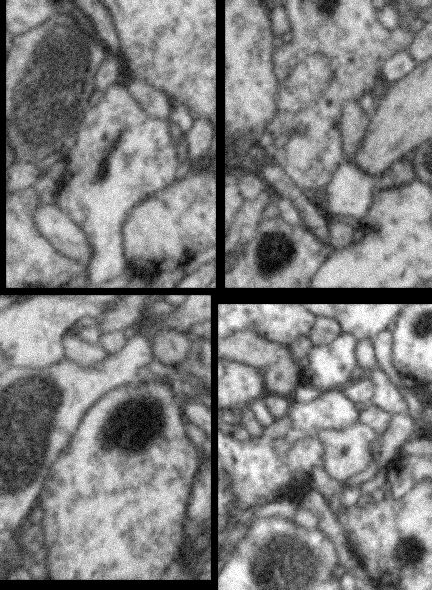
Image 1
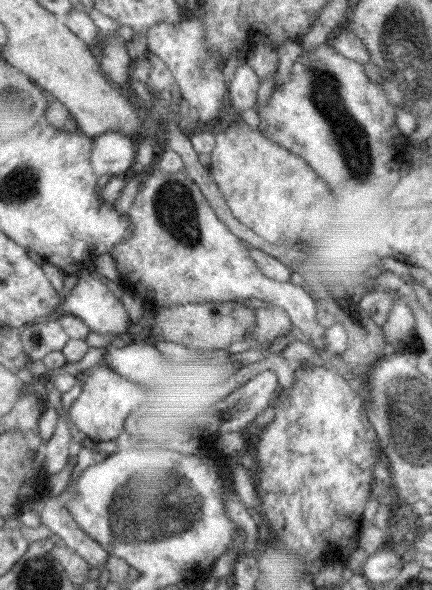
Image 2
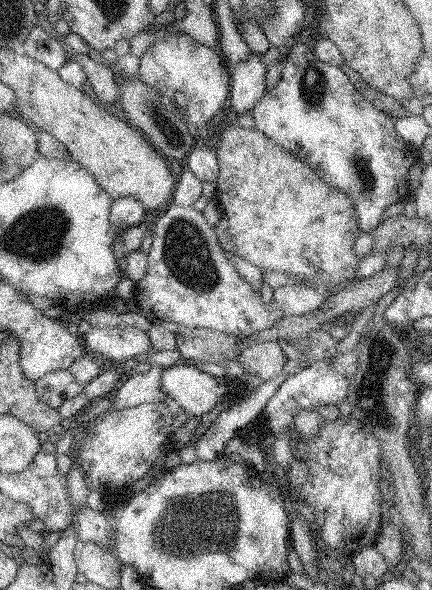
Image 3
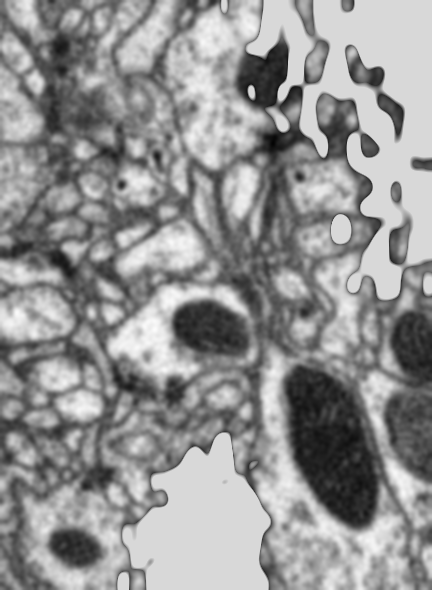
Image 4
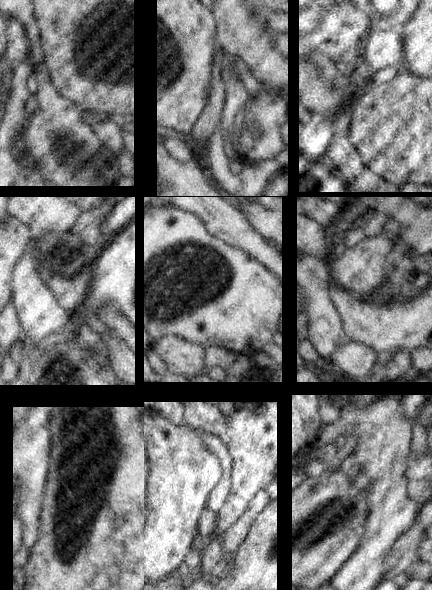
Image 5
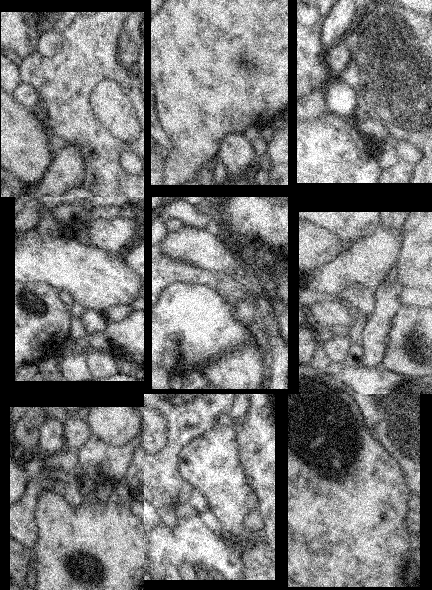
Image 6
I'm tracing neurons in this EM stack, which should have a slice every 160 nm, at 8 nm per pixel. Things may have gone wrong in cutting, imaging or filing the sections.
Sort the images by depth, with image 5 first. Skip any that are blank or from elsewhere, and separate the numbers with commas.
5, 4, 6, 1, 2, 3

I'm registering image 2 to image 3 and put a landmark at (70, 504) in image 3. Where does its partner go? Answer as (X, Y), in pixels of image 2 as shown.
(44, 458)

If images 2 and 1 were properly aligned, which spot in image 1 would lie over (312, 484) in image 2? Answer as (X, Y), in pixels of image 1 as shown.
(121, 513)

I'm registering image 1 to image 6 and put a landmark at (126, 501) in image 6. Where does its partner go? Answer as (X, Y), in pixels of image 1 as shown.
(341, 489)

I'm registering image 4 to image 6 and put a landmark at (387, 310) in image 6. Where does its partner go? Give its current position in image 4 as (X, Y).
(380, 308)

